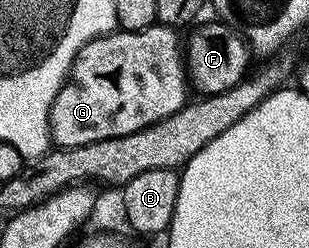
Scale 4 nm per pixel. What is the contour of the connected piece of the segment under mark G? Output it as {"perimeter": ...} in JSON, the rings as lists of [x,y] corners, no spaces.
{"perimeter":[[[154,24],[143,28],[142,30],[122,30],[118,29],[112,34],[105,34],[101,38],[91,40],[86,44],[80,52],[75,56],[73,66],[69,70],[69,76],[65,79],[65,83],[61,85],[61,90],[55,96],[55,100],[51,104],[51,112],[49,113],[49,137],[58,147],[82,146],[83,144],[95,144],[99,140],[107,140],[108,138],[118,138],[119,136],[127,136],[131,132],[139,132],[148,126],[154,126],[157,122],[163,120],[179,112],[185,106],[187,99],[190,97],[190,83],[187,81],[187,63],[183,57],[183,42],[177,39],[178,31],[171,26],[162,26]]]}

